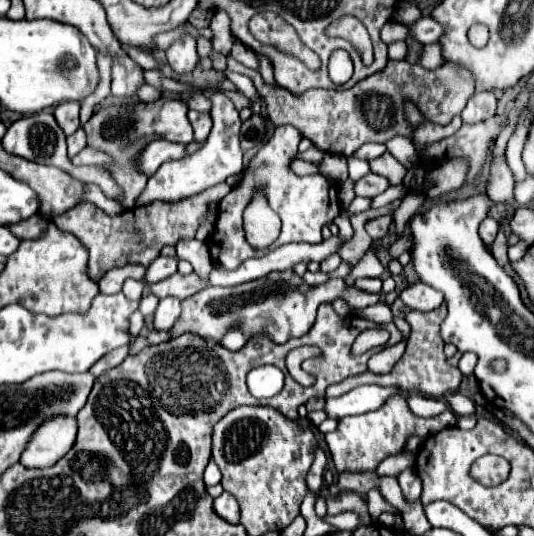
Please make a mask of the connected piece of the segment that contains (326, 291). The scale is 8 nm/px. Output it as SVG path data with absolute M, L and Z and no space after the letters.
M293 270L271 272L269 276L261 280L253 280L241 286L233 286L233 288L207 286L205 290L185 298L181 302L181 308L183 308L181 318L171 328L171 334L179 336L183 332L193 332L201 338L223 342L223 336L231 328L239 326L247 340L251 340L253 336L269 336L271 340L275 340L275 344L281 344L281 342L287 342L291 338L297 338L309 332L309 328L315 324L317 308L321 304L331 304L333 300L343 298L349 304L351 314L359 314L363 308L377 304L379 296L381 294L369 294L353 286L347 286L339 278L327 280L321 286L309 286Z

